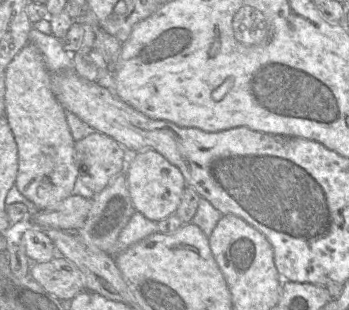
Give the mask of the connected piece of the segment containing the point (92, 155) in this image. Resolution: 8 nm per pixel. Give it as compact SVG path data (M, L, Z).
M92 132L82 140L76 141L75 153L78 177L74 194L92 198L95 193L103 190L115 176L126 170L123 146L104 133Z

